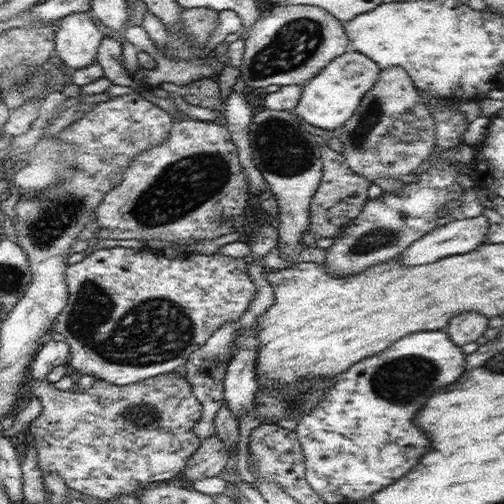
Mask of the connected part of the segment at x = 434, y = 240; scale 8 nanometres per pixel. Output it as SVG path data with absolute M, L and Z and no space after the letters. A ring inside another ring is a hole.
M483 214L440 225L436 230L415 240L396 260L402 266L416 266L458 252L470 252L478 248L478 244L486 242L489 226L488 217Z

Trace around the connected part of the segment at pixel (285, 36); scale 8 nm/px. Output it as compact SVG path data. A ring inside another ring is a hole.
M311 5L272 7L264 10L245 40L244 59L239 70L247 91L265 90L270 84L286 86L312 80L332 60L349 49L344 24L324 8Z

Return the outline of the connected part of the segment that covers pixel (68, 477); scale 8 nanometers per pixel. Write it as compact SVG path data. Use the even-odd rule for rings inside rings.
M183 371L169 372L155 377L144 379L140 382L118 386L104 381L96 381L91 388L82 389L75 385L72 389L60 390L54 387L46 378L33 382L33 394L40 398L42 411L38 417L29 424L29 432L33 436L33 443L37 452L38 466L42 473L58 473L66 482L68 489L74 489L84 495L90 495L100 500L108 501L118 498L120 495L133 495L138 492L140 486L148 486L148 483L158 483L177 477L186 469L186 464L200 446L201 440L194 432L194 425L201 419L203 406L194 396L192 385L187 381Z

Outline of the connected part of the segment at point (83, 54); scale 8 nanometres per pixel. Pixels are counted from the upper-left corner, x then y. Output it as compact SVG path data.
M76 12L62 19L60 26L55 28L55 53L66 67L73 69L88 67L97 61L98 48L104 38L100 27L90 20L91 13Z

